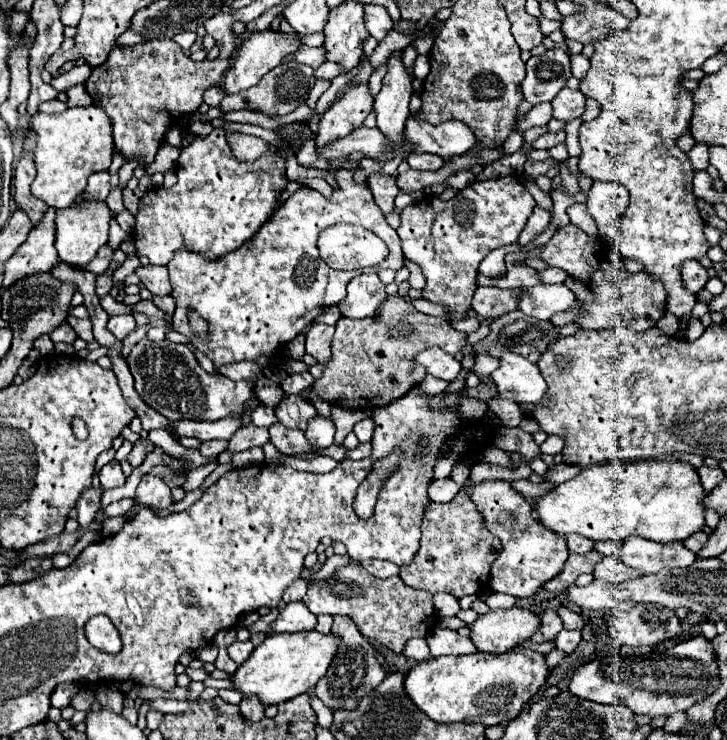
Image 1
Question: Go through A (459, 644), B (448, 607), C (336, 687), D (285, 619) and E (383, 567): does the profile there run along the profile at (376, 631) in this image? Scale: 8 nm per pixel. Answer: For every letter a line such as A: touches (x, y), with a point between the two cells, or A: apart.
A: touches (431, 629)
B: touches (435, 608)
C: touches (354, 624)
D: touches (308, 609)
E: touches (376, 575)

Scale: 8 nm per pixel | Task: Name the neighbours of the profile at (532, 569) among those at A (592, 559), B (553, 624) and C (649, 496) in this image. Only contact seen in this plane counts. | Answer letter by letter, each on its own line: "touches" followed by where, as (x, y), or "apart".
A: touches (558, 573)
B: apart
C: touches (545, 526)

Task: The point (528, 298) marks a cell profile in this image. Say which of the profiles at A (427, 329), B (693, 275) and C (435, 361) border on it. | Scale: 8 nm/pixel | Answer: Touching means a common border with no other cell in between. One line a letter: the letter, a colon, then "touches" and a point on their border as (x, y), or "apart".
A: apart
B: apart
C: apart

